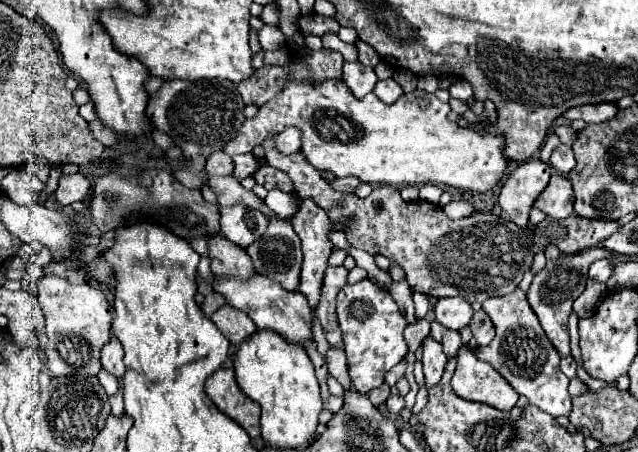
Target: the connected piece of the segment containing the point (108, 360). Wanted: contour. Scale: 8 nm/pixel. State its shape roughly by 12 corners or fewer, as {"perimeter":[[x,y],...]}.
{"perimeter":[[112,336],[102,348],[102,368],[122,378],[122,344]]}

